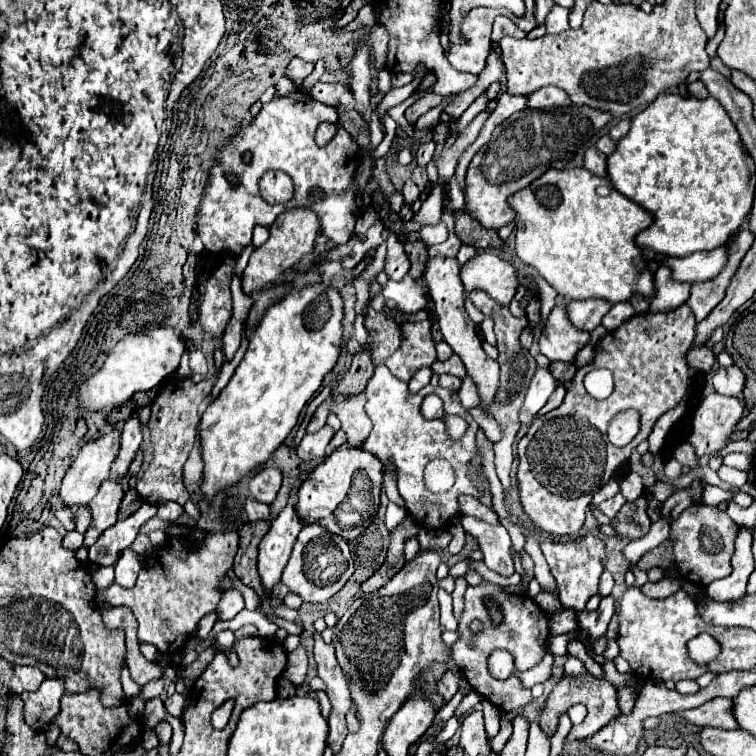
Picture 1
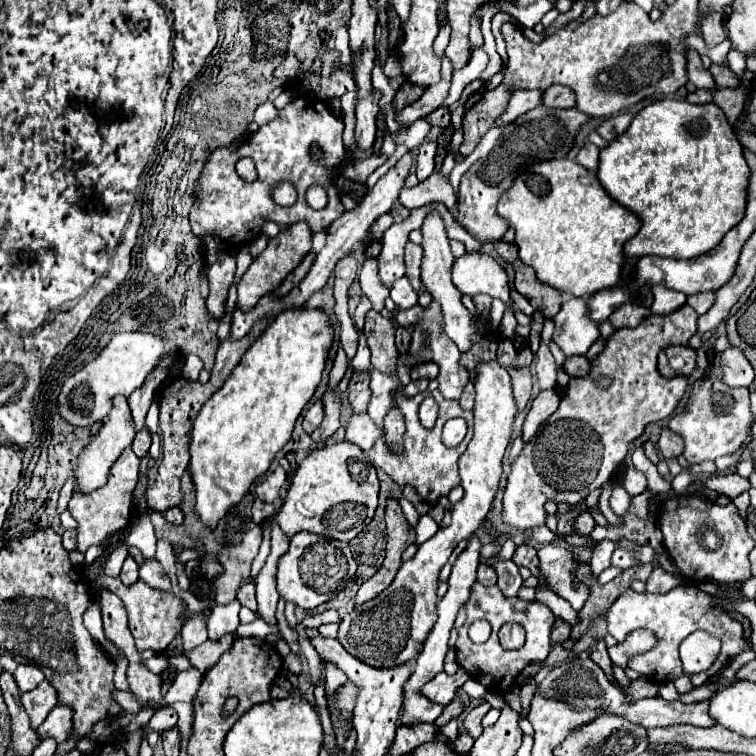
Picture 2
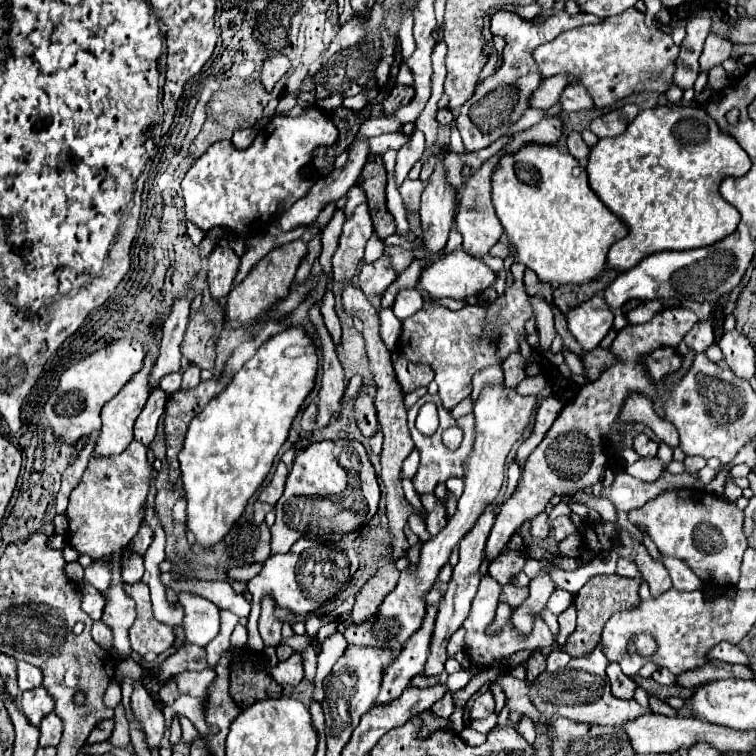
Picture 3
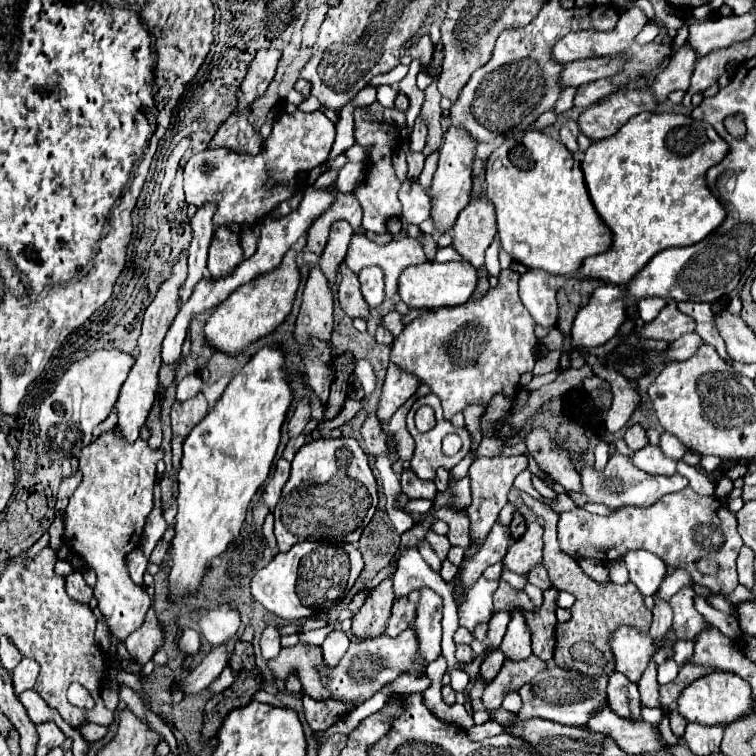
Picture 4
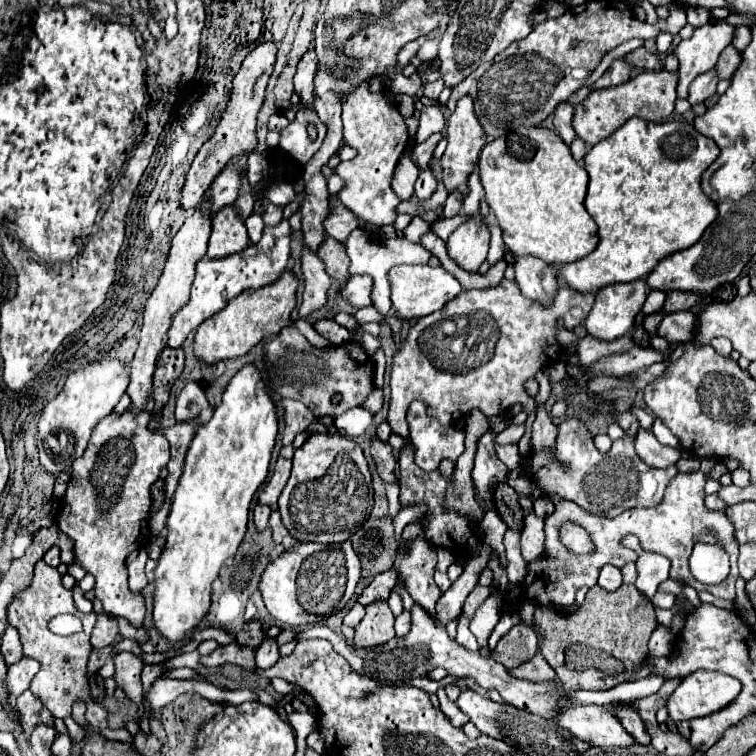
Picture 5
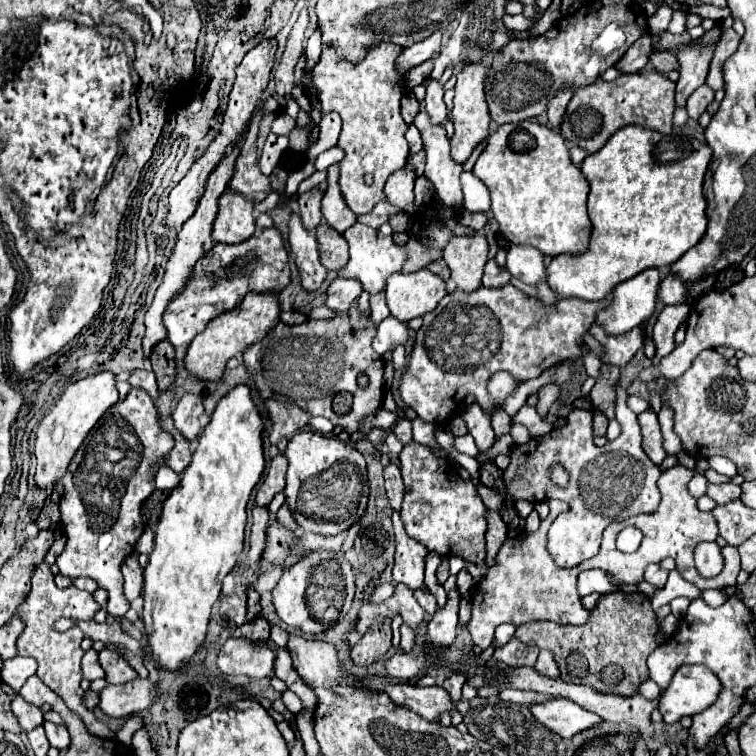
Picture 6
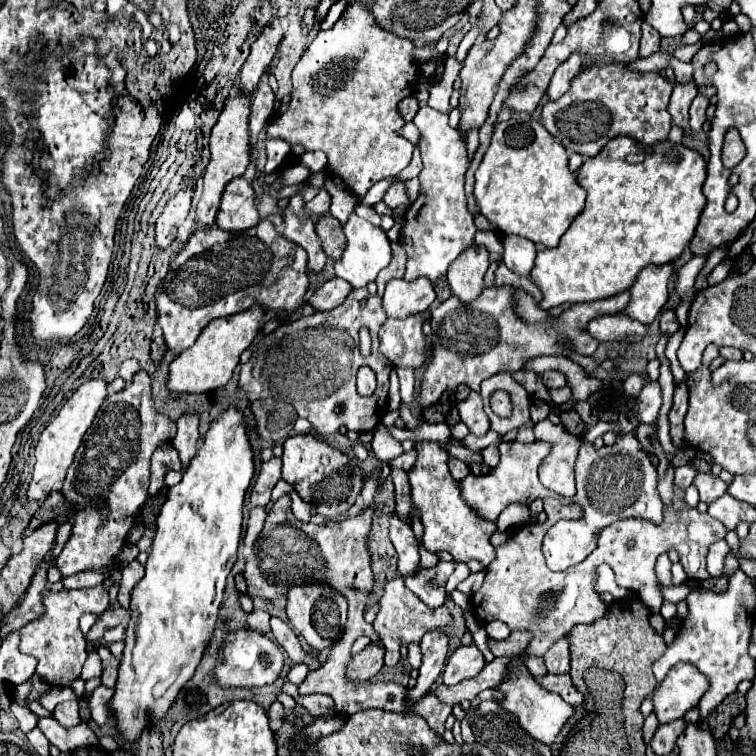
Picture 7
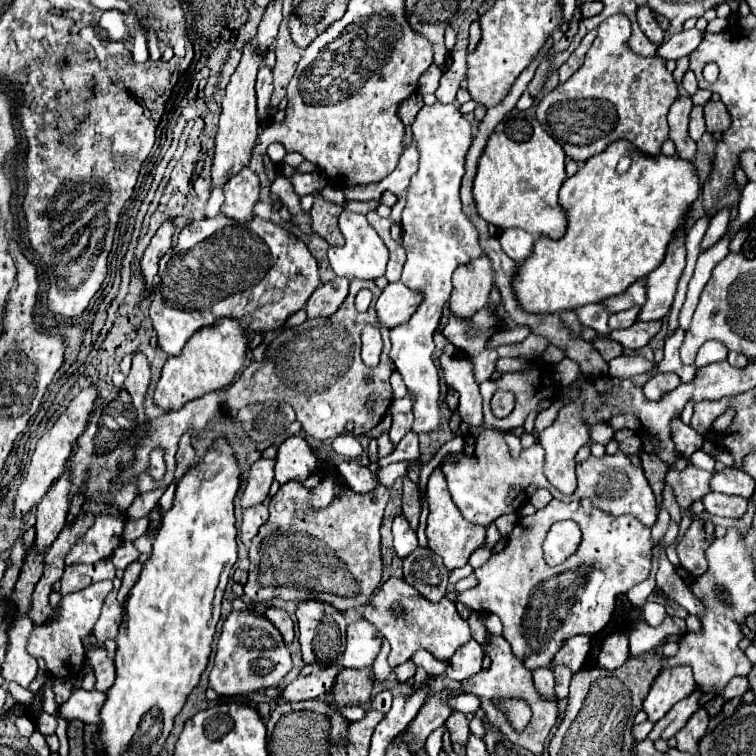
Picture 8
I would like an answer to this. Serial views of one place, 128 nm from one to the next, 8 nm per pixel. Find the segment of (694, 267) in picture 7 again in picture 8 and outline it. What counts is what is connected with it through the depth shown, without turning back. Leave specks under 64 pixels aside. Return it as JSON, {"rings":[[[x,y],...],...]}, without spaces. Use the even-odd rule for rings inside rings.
{"rings":[[[724,208],[722,212],[718,212],[718,214],[710,220],[708,232],[706,232],[704,242],[702,242],[702,250],[708,248],[708,246],[712,246],[714,240],[718,240],[718,238],[724,234],[724,230],[726,230],[726,226],[728,226],[728,222],[730,222],[730,212],[732,212],[732,208]]]}

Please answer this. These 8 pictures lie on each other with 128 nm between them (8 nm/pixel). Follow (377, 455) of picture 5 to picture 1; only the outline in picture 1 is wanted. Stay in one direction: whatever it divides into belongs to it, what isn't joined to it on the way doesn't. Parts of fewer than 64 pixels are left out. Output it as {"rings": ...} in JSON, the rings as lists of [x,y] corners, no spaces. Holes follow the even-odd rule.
{"rings":[[[360,350],[352,360],[350,370],[338,382],[334,392],[340,392],[344,396],[356,396],[356,394],[364,392],[364,388],[366,388],[368,380],[372,378],[372,374],[374,374],[374,364],[370,360],[370,352],[368,350]]]}

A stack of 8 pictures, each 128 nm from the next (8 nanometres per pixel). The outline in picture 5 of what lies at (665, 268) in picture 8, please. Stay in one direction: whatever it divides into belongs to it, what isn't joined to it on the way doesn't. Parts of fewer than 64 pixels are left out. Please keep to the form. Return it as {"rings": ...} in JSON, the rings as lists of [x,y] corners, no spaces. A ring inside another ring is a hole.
{"rings":[[[644,278],[634,280],[634,282],[626,282],[626,284],[610,284],[610,286],[602,288],[596,294],[594,308],[590,310],[588,318],[584,320],[588,334],[592,334],[600,340],[616,340],[620,336],[628,334],[636,314],[642,310],[642,306],[646,302],[646,296],[648,296],[648,284],[646,284]]]}

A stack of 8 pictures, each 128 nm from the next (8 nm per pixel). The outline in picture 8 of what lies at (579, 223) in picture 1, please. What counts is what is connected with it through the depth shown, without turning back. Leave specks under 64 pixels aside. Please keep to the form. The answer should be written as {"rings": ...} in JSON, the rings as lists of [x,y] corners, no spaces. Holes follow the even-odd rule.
{"rings":[[[510,112],[494,128],[478,160],[478,172],[474,178],[474,200],[478,206],[478,214],[488,224],[494,224],[498,228],[522,228],[534,236],[546,234],[550,238],[560,238],[566,232],[566,216],[558,204],[558,190],[566,180],[564,160],[566,154],[562,152],[562,146],[552,136],[548,136],[548,132],[532,112]]]}

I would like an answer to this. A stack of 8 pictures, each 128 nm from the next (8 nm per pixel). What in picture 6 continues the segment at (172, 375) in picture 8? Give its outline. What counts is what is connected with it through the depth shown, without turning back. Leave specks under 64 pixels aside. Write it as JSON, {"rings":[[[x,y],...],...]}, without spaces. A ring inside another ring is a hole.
{"rings":[[[252,294],[242,300],[234,312],[226,312],[218,316],[218,320],[212,320],[204,332],[200,332],[192,344],[188,346],[188,352],[184,356],[184,366],[190,372],[190,376],[204,380],[204,382],[218,382],[224,376],[226,362],[234,358],[236,354],[250,348],[254,342],[262,340],[270,328],[278,322],[280,308],[278,308],[278,294]]]}

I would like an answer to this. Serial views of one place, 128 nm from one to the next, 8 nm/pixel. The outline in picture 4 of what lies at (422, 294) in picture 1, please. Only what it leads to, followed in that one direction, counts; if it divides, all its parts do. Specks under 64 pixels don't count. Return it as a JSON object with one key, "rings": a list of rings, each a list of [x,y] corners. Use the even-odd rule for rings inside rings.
{"rings":[[[390,312],[390,314],[386,314],[384,318],[382,318],[382,324],[384,324],[384,328],[392,334],[392,336],[398,336],[400,332],[402,332],[402,314],[400,312]]]}

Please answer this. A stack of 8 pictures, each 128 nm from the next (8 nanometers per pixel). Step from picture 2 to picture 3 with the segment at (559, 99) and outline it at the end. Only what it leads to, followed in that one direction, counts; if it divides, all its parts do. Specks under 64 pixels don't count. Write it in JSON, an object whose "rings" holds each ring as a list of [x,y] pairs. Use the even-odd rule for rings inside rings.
{"rings":[[[570,84],[560,96],[560,104],[566,112],[594,108],[594,100],[590,98],[590,92],[582,84]]]}

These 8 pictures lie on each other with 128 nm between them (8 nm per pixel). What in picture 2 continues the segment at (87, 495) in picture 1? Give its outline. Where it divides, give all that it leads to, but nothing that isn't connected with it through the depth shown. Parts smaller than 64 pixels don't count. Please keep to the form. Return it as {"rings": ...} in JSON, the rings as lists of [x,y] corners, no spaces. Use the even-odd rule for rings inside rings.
{"rings":[[[114,396],[112,398],[112,410],[108,412],[106,420],[102,422],[100,432],[94,436],[94,440],[84,448],[82,456],[78,458],[78,468],[76,468],[76,488],[80,492],[92,492],[96,488],[100,488],[102,484],[106,484],[106,476],[110,466],[116,462],[116,458],[122,454],[124,448],[128,448],[134,440],[134,420],[130,416],[130,406],[128,406],[128,398],[126,396]]]}

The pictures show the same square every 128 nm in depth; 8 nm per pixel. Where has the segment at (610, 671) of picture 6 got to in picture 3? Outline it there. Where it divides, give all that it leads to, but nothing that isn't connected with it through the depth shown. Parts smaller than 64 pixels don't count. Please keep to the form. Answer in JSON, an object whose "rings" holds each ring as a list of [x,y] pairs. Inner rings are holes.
{"rings":[[[600,574],[600,576],[592,576],[576,594],[574,598],[574,606],[578,610],[578,624],[576,630],[568,636],[566,644],[564,644],[564,652],[570,654],[572,658],[582,658],[582,656],[590,656],[592,650],[600,644],[600,634],[604,624],[610,620],[612,614],[616,612],[626,612],[630,608],[638,608],[640,604],[640,596],[638,596],[638,588],[640,588],[640,578],[622,578],[618,574]],[[504,584],[500,602],[506,602],[510,608],[518,608],[528,598],[529,588],[514,586],[514,584]]]}

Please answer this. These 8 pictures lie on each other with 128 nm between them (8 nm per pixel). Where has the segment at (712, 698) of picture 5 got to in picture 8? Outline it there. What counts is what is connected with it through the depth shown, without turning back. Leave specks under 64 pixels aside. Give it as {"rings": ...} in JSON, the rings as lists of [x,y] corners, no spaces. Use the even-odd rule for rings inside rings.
{"rings":[[[664,666],[646,696],[642,710],[648,714],[650,722],[658,722],[678,700],[694,692],[694,688],[696,688],[696,682],[692,678],[690,668]]]}

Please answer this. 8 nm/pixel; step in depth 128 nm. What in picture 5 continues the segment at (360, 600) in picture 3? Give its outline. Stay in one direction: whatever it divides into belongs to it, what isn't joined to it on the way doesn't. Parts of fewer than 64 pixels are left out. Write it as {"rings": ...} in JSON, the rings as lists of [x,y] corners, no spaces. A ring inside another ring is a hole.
{"rings":[[[374,602],[366,608],[366,616],[356,626],[354,648],[374,648],[388,644],[394,638],[394,616],[386,602]]]}

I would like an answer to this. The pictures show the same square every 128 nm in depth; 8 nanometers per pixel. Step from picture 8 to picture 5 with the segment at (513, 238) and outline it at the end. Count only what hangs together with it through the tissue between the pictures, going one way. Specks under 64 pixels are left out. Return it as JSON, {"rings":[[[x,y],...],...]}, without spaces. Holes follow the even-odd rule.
{"rings":[[[518,256],[514,262],[514,270],[516,270],[516,284],[520,286],[526,298],[542,304],[552,302],[552,296],[558,290],[556,272],[552,266],[548,266],[536,256]]]}

